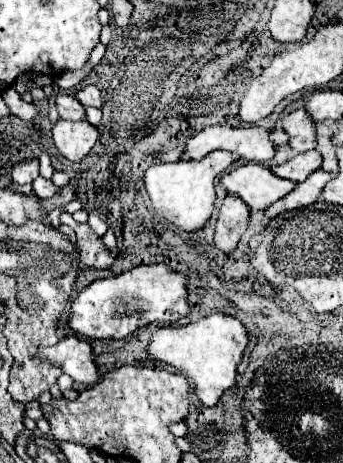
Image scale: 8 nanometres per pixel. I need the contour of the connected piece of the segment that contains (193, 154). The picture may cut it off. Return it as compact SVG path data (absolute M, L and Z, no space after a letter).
M212 125L202 129L186 145L186 159L202 159L208 153L222 149L234 153L236 159L266 163L274 157L276 147L270 141L270 131L264 127L222 127Z

